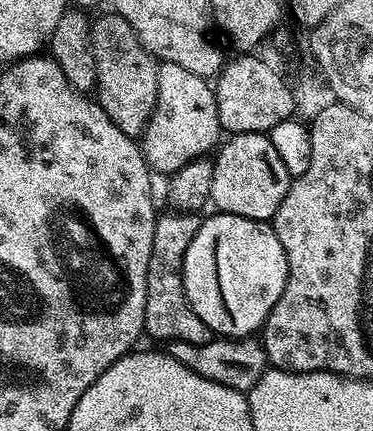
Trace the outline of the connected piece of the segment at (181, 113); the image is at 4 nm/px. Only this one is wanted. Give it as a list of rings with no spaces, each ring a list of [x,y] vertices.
[[[159,62],[158,108],[140,136],[146,162],[155,172],[176,172],[194,159],[209,156],[219,146],[218,135],[220,128],[213,86],[196,73],[188,73],[181,65]]]

